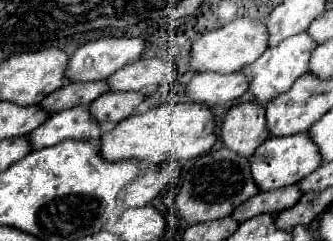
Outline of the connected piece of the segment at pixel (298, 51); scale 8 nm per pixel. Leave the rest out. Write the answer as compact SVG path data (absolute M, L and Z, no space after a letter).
M303 32L289 40L283 40L281 44L277 44L277 48L267 48L259 60L243 66L239 72L249 78L249 92L253 96L253 100L259 104L269 104L279 94L287 92L293 86L293 82L307 72L309 56L311 56L313 48L315 48L313 40Z

